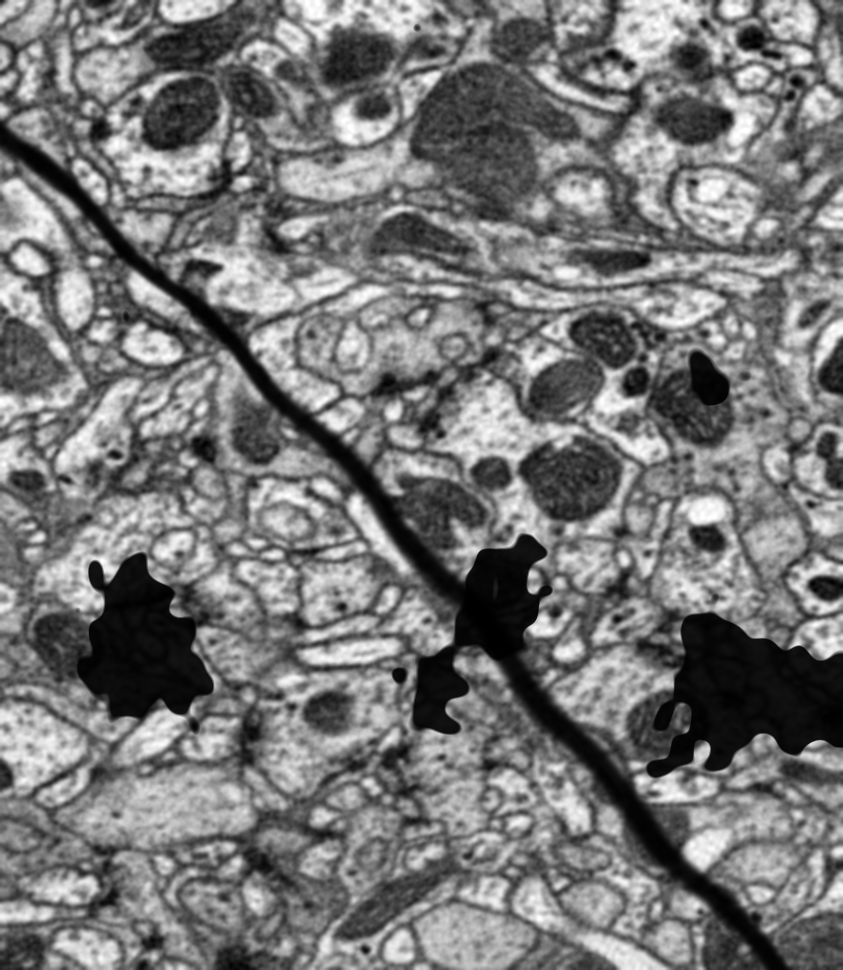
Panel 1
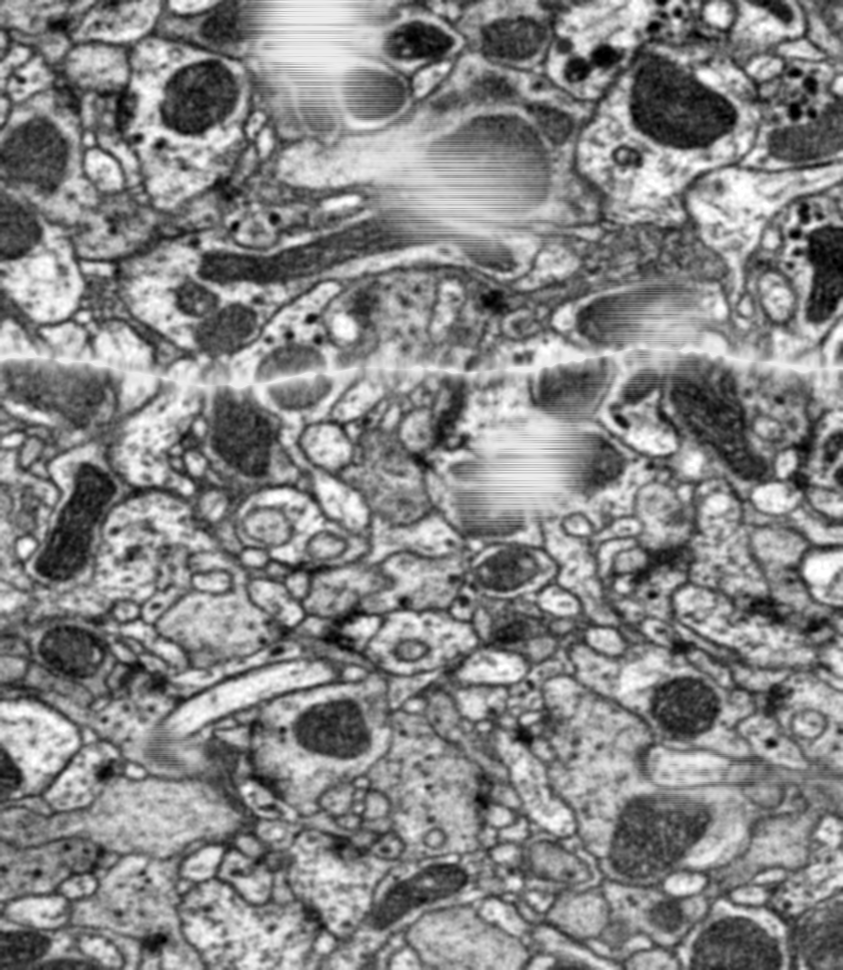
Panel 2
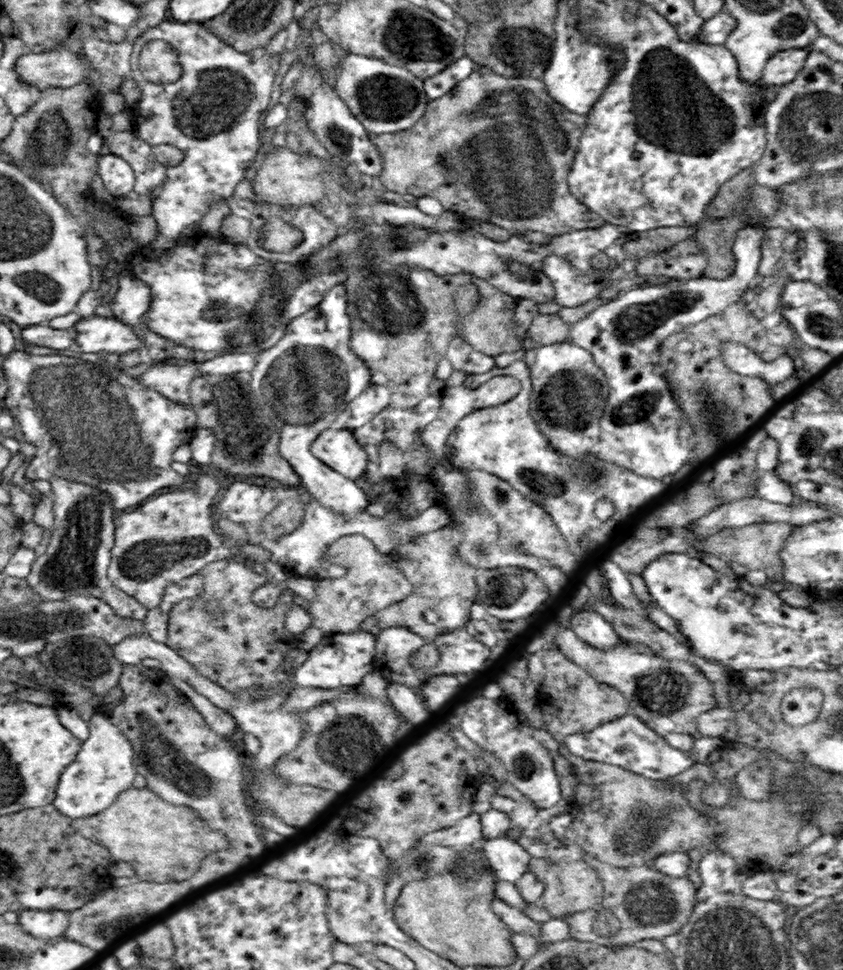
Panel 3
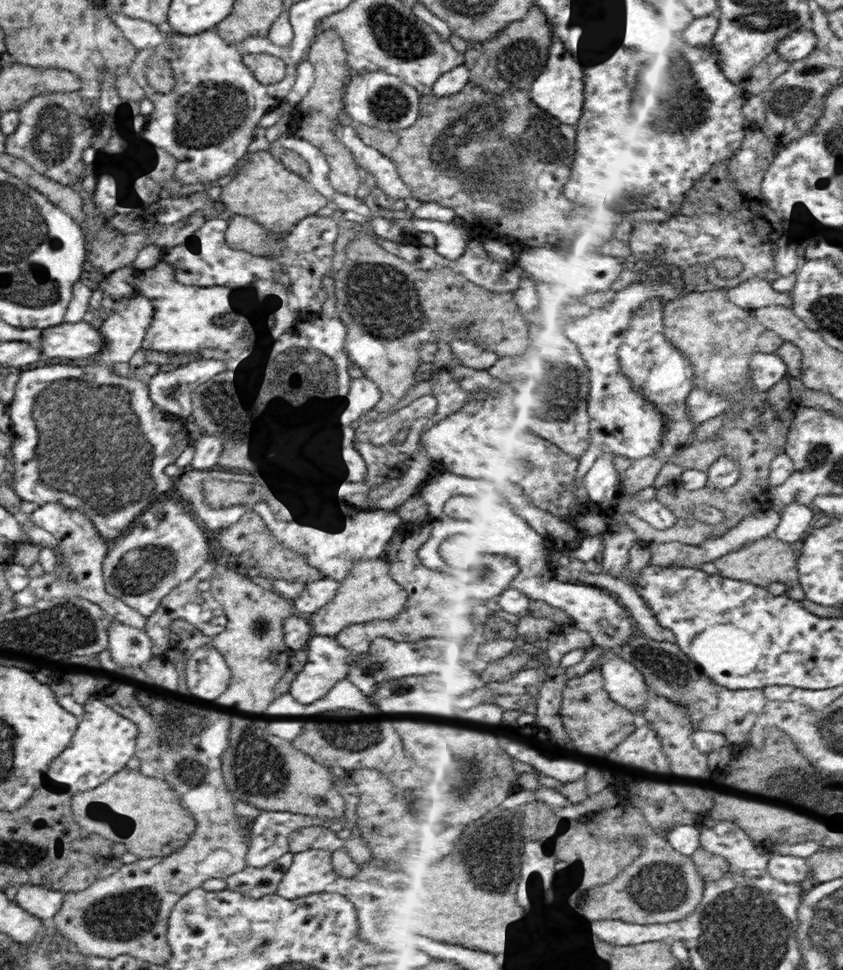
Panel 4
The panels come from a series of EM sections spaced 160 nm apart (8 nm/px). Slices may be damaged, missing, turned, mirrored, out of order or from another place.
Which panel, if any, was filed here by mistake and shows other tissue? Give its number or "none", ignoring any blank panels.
none

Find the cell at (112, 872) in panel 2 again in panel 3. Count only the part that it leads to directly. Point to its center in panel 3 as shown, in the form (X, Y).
(181, 759)

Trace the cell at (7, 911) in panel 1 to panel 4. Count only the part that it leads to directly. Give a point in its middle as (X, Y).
(40, 902)

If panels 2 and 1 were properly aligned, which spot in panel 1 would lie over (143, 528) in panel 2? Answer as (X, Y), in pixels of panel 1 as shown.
(148, 518)

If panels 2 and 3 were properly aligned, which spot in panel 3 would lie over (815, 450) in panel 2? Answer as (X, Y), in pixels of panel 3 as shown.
(799, 437)

